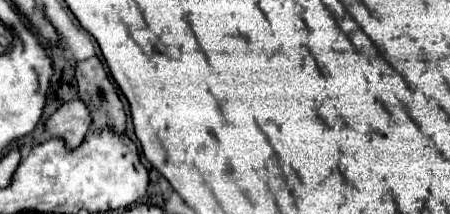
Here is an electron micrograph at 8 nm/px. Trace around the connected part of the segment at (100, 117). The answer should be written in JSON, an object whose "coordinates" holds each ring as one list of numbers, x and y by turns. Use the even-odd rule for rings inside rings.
{"coordinates":[[95,55,85,61,79,61,75,77,79,85,79,97,87,101,87,107,91,109,95,129,111,125,119,131,125,131,123,101,119,99,119,93,101,59]]}

